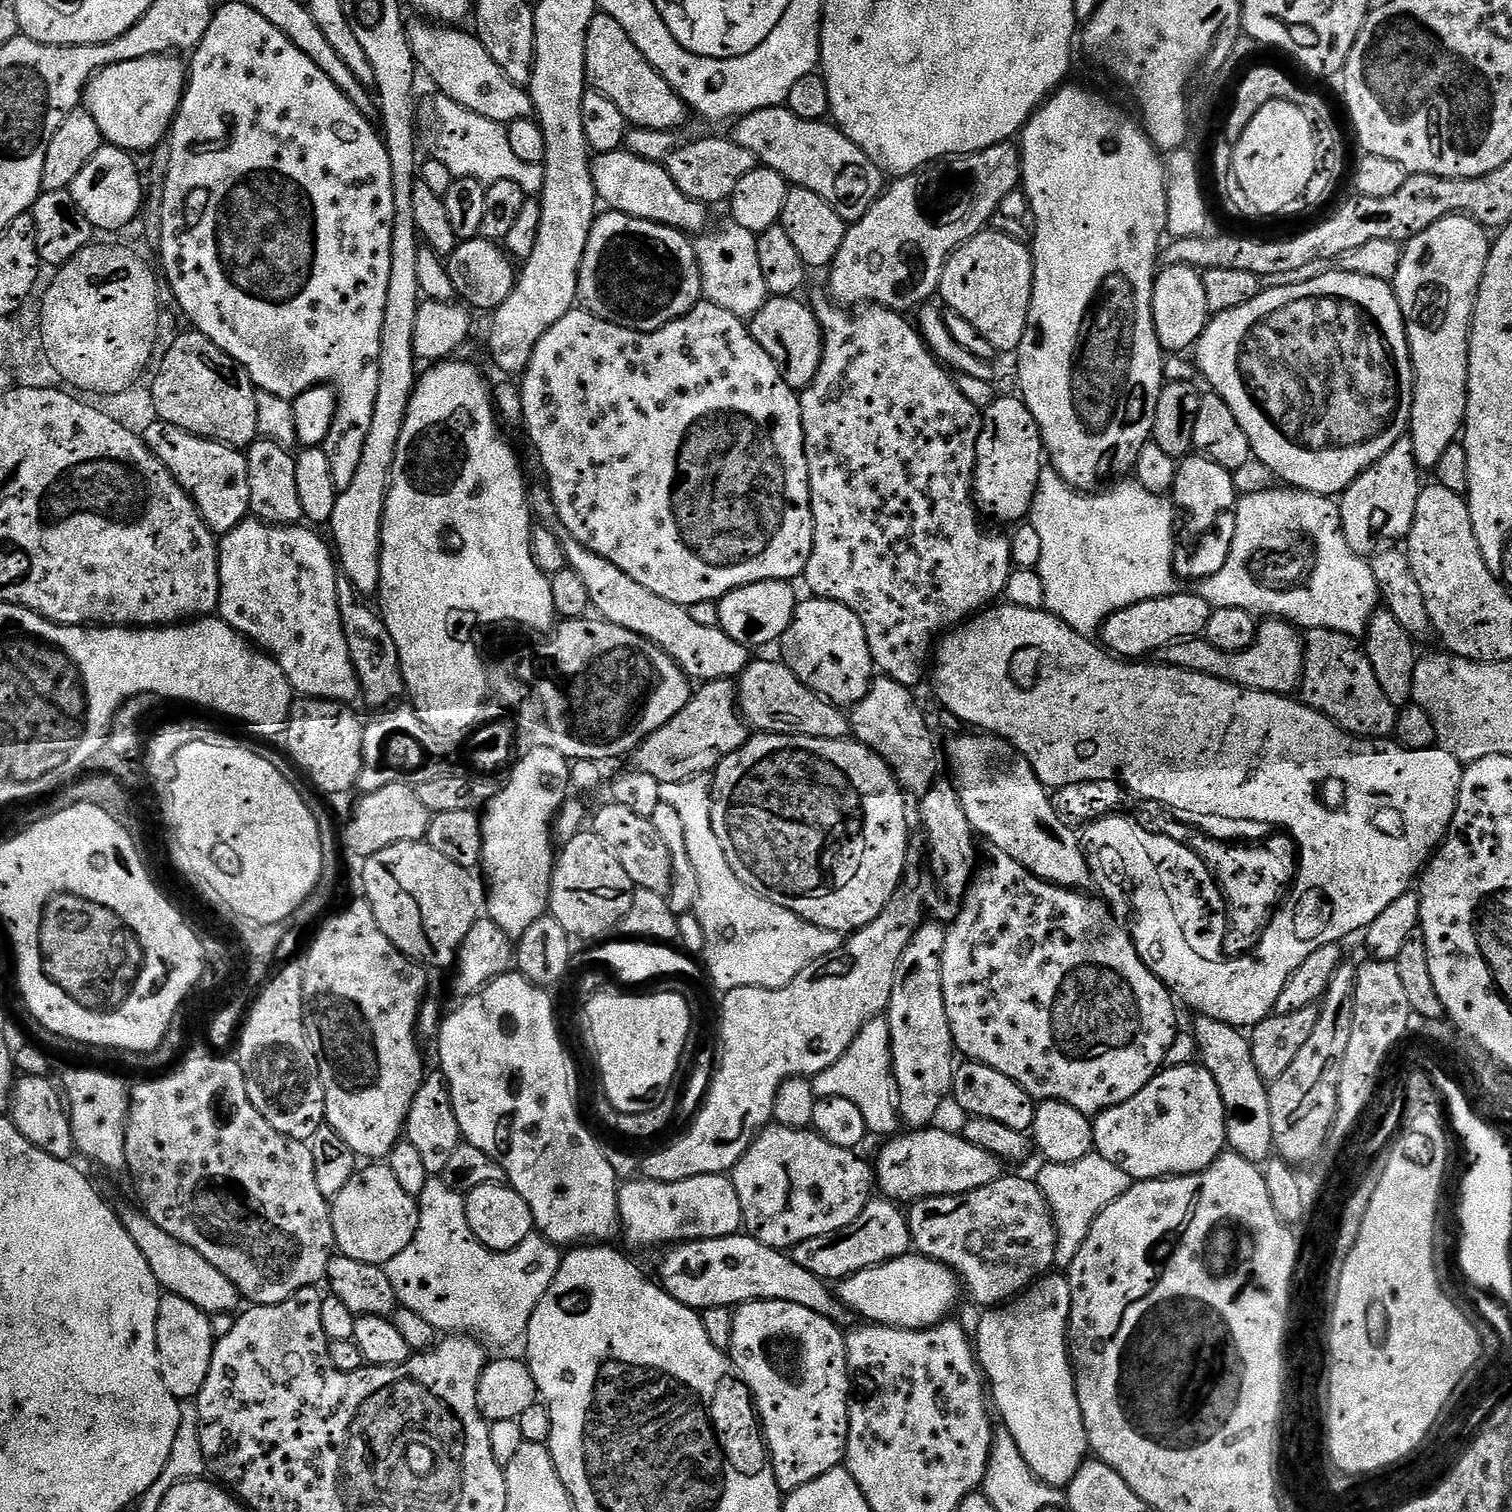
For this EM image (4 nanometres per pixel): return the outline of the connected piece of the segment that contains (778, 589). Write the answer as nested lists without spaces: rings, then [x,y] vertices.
[[[763,580],[735,588],[718,601],[720,606],[720,628],[734,642],[742,642],[749,650],[756,650],[763,644],[775,645],[790,626],[796,612],[798,595],[793,585],[786,580]]]

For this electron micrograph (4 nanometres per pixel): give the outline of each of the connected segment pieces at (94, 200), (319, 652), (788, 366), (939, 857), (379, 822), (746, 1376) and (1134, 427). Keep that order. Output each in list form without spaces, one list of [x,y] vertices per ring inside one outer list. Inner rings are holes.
[[[102,146],[90,162],[86,162],[82,174],[74,178],[71,186],[74,202],[78,202],[78,210],[86,214],[93,229],[104,232],[116,232],[124,228],[140,212],[140,207],[146,201],[146,184],[142,179],[142,172],[136,169],[133,153],[123,148]],[[140,176],[141,180],[140,181]]]
[[[249,518],[239,524],[234,530],[223,533],[219,541],[220,546],[220,606],[219,619],[224,620],[232,629],[247,638],[257,649],[263,650],[275,660],[276,665],[286,674],[292,684],[293,693],[304,698],[319,698],[322,700],[336,700],[340,704],[351,705],[352,699],[360,696],[360,683],[354,670],[354,662],[350,658],[350,646],[346,646],[346,634],[342,626],[342,618],[338,610],[338,564],[334,559],[333,549],[329,541],[319,536],[319,531],[308,526],[285,526],[283,524],[265,524],[262,520]]]
[[[774,296],[753,314],[750,327],[758,346],[770,354],[774,366],[778,366],[778,374],[782,374],[785,382],[797,390],[807,388],[814,374],[818,374],[824,349],[824,335],[811,307],[803,304],[800,298]]]
[[[937,779],[924,793],[919,804],[920,820],[924,823],[922,836],[926,841],[926,864],[930,869],[931,879],[933,876],[940,883],[940,892],[946,903],[959,906],[964,902],[968,885],[972,883],[978,867],[976,848],[972,845],[973,828],[963,813],[962,802],[959,801],[959,794],[956,793],[956,786],[951,779]]]
[[[408,782],[387,784],[375,788],[372,792],[364,792],[357,802],[348,825],[342,828],[342,844],[359,858],[367,858],[378,854],[378,850],[386,850],[386,846],[394,846],[398,842],[423,841],[428,834],[430,813],[422,802],[418,802],[415,787]]]
[[[750,1300],[733,1311],[732,1347],[730,1359],[740,1377],[752,1393],[770,1467],[781,1493],[787,1494],[814,1482],[831,1468],[841,1467],[844,1451],[848,1449],[848,1402],[850,1373],[845,1333],[822,1314],[806,1310],[794,1302]]]
[[[1069,86],[1061,87],[1059,90],[1052,93],[1035,112],[1032,113],[1032,117],[1028,119],[1027,124],[1024,125],[1022,131],[1018,136],[1018,147],[1020,150],[1020,161],[1022,162],[1022,170],[1020,171],[1022,177],[1022,191],[1024,197],[1028,199],[1028,210],[1031,219],[1036,219],[1036,229],[1031,229],[1030,232],[1030,247],[1032,249],[1032,265],[1034,266],[1034,286],[1032,287],[1032,301],[1030,302],[1030,314],[1028,315],[1028,321],[1026,322],[1026,330],[1022,334],[1022,342],[1018,349],[1018,355],[1016,360],[1016,372],[1020,375],[1020,389],[1018,389],[1019,395],[1024,401],[1024,405],[1030,410],[1030,414],[1034,414],[1034,418],[1038,422],[1040,427],[1040,436],[1044,440],[1044,451],[1047,459],[1050,461],[1050,467],[1052,471],[1058,473],[1065,482],[1076,489],[1078,492],[1085,494],[1095,493],[1097,490],[1105,487],[1104,479],[1107,476],[1120,476],[1116,478],[1124,478],[1124,476],[1135,469],[1138,462],[1138,454],[1142,454],[1142,446],[1149,443],[1152,438],[1152,427],[1154,426],[1154,410],[1158,406],[1158,394],[1164,389],[1166,383],[1166,377],[1164,377],[1164,359],[1166,359],[1166,353],[1163,348],[1160,347],[1158,342],[1158,334],[1156,333],[1156,327],[1154,326],[1154,318],[1152,317],[1152,287],[1156,285],[1156,273],[1158,271],[1158,257],[1162,252],[1162,243],[1160,239],[1165,239],[1168,231],[1168,182],[1166,179],[1166,173],[1164,171],[1164,160],[1161,153],[1158,151],[1155,144],[1152,143],[1147,132],[1139,123],[1136,124],[1127,116],[1124,112],[1119,112],[1114,105],[1108,100],[1103,100],[1096,92],[1087,92],[1084,88],[1068,88]]]

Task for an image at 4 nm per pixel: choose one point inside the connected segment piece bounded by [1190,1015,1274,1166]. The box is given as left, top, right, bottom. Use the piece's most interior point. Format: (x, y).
(1224, 1051)

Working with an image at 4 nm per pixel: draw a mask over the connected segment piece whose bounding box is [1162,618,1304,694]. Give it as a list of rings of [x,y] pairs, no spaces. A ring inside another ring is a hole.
[[[1268,618],[1257,627],[1254,642],[1241,652],[1223,652],[1218,646],[1210,646],[1203,638],[1176,640],[1162,649],[1162,660],[1175,668],[1183,668],[1191,672],[1202,672],[1219,680],[1227,680],[1230,684],[1238,684],[1241,688],[1250,688],[1257,692],[1275,692],[1277,694],[1292,694],[1299,689],[1304,674],[1304,642],[1297,625],[1283,618]]]

